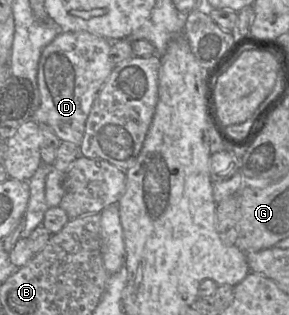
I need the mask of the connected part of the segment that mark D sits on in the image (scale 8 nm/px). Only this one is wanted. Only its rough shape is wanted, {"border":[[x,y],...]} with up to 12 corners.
{"border":[[60,32],[42,51],[32,120],[81,145],[112,42]]}

